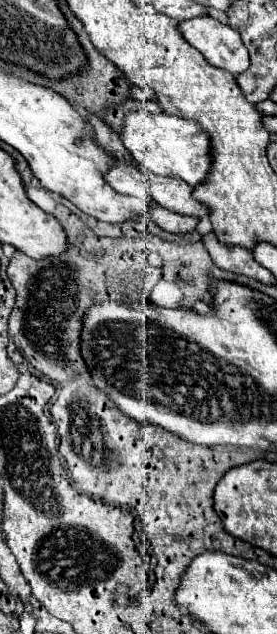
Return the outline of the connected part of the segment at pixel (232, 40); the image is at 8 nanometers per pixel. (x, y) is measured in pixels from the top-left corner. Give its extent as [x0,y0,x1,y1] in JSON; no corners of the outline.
[178,17,248,75]

